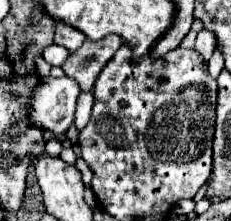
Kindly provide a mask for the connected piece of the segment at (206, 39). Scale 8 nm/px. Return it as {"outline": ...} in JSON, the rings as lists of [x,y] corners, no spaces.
{"outline":[[[203,28],[203,30],[197,34],[195,50],[201,54],[201,58],[203,58],[205,62],[209,62],[211,54],[213,54],[213,50],[215,50],[215,36],[213,36],[213,32],[209,32],[209,30]]]}

